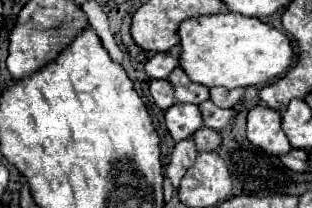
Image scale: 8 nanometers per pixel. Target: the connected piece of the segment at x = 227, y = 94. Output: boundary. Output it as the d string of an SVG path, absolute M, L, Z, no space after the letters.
M210 88L210 100L220 108L234 108L234 104L244 96L242 88Z

